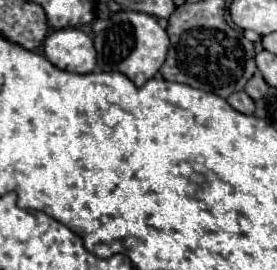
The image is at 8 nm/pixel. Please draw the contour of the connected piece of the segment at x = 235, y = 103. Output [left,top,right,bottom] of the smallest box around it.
[227,92,255,114]

